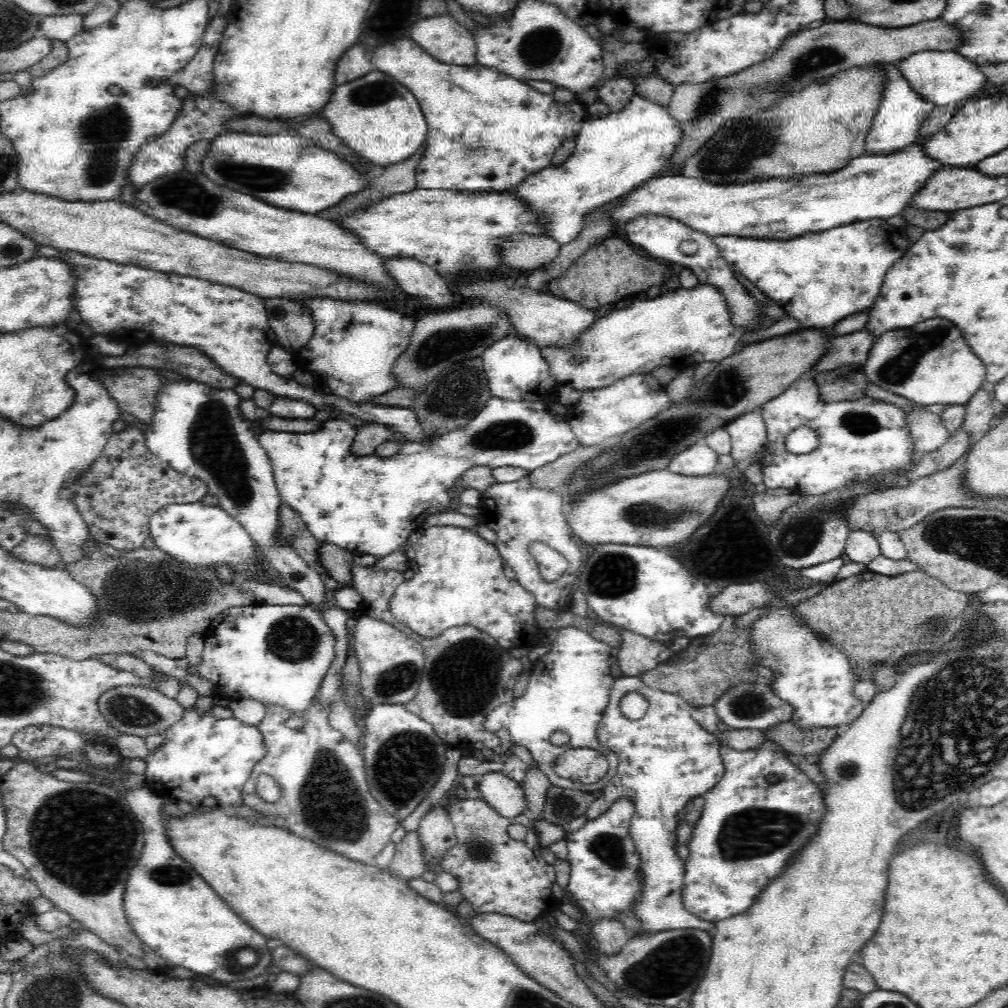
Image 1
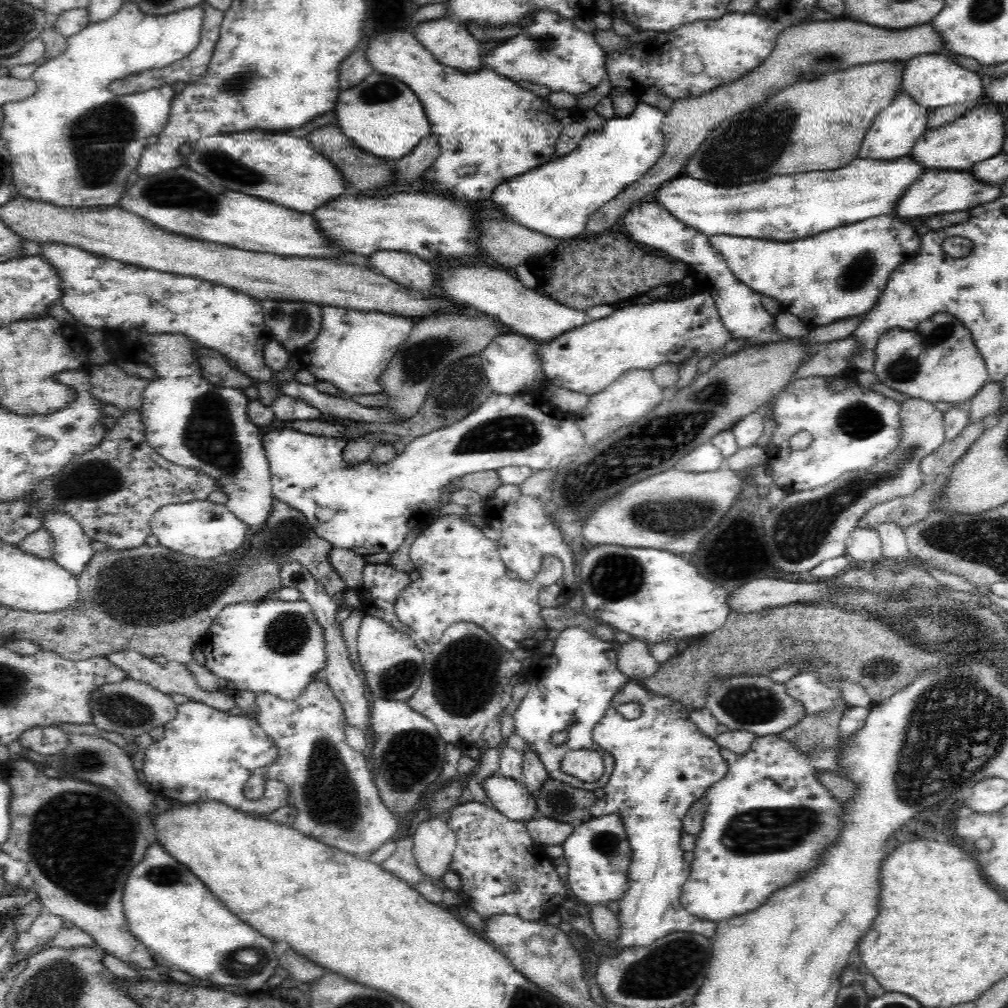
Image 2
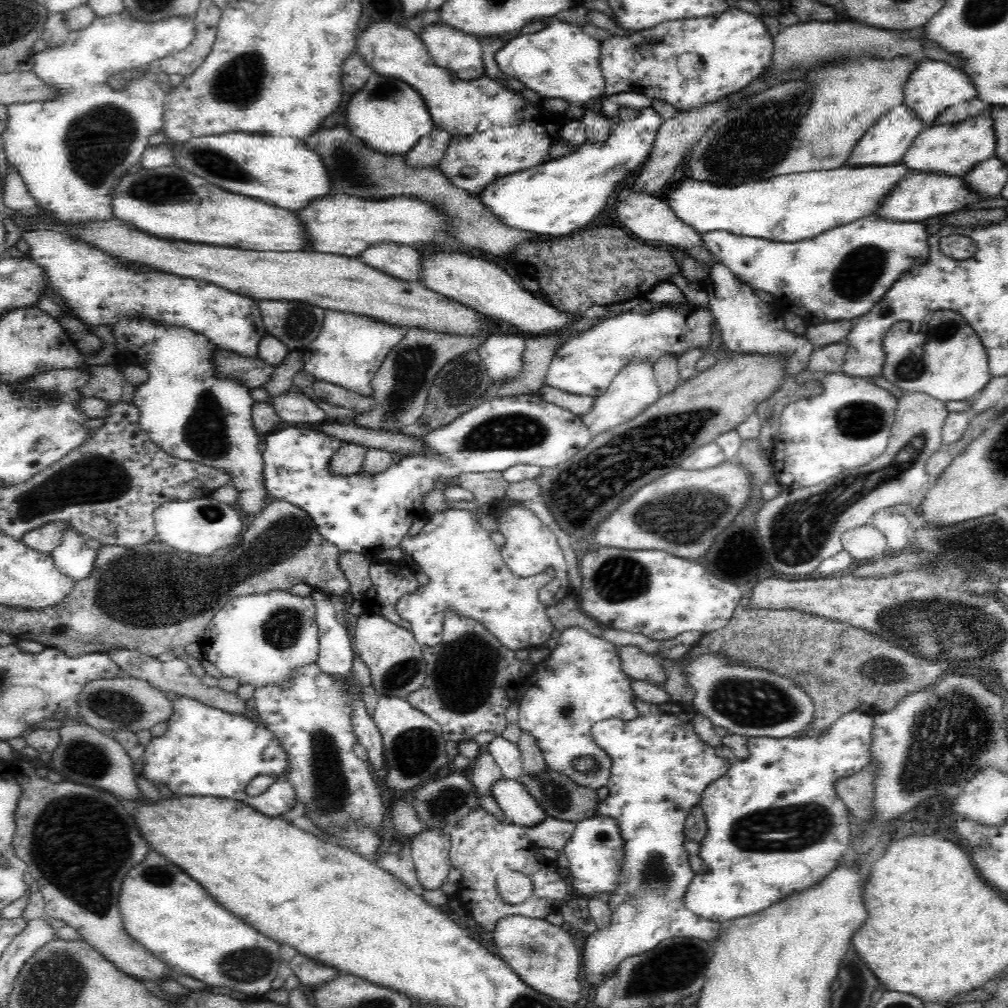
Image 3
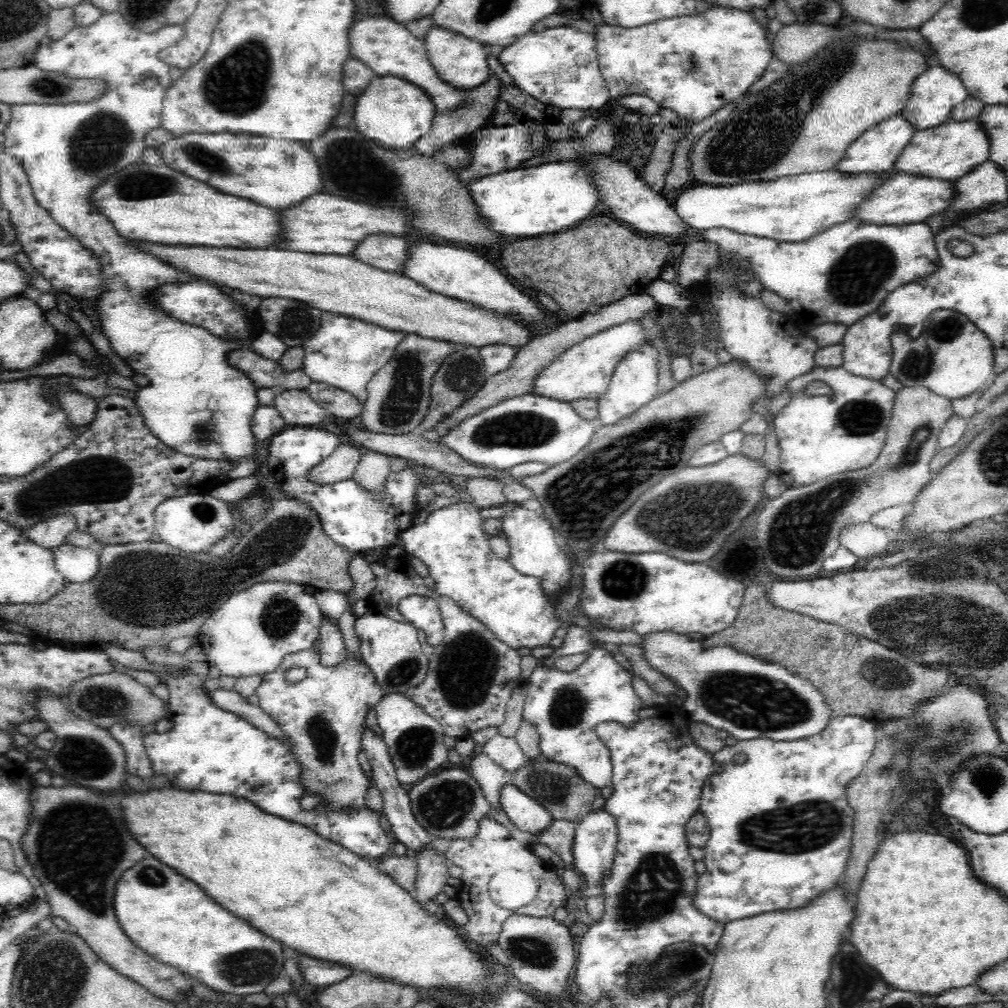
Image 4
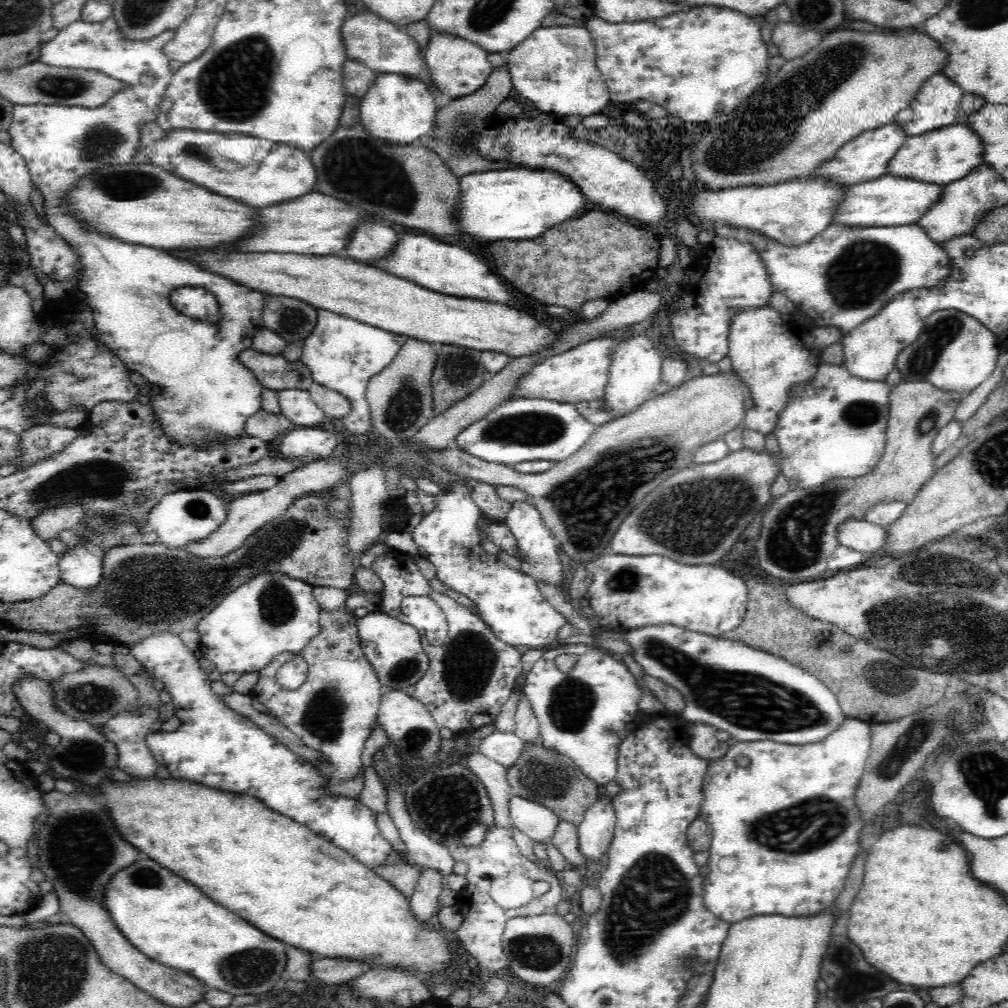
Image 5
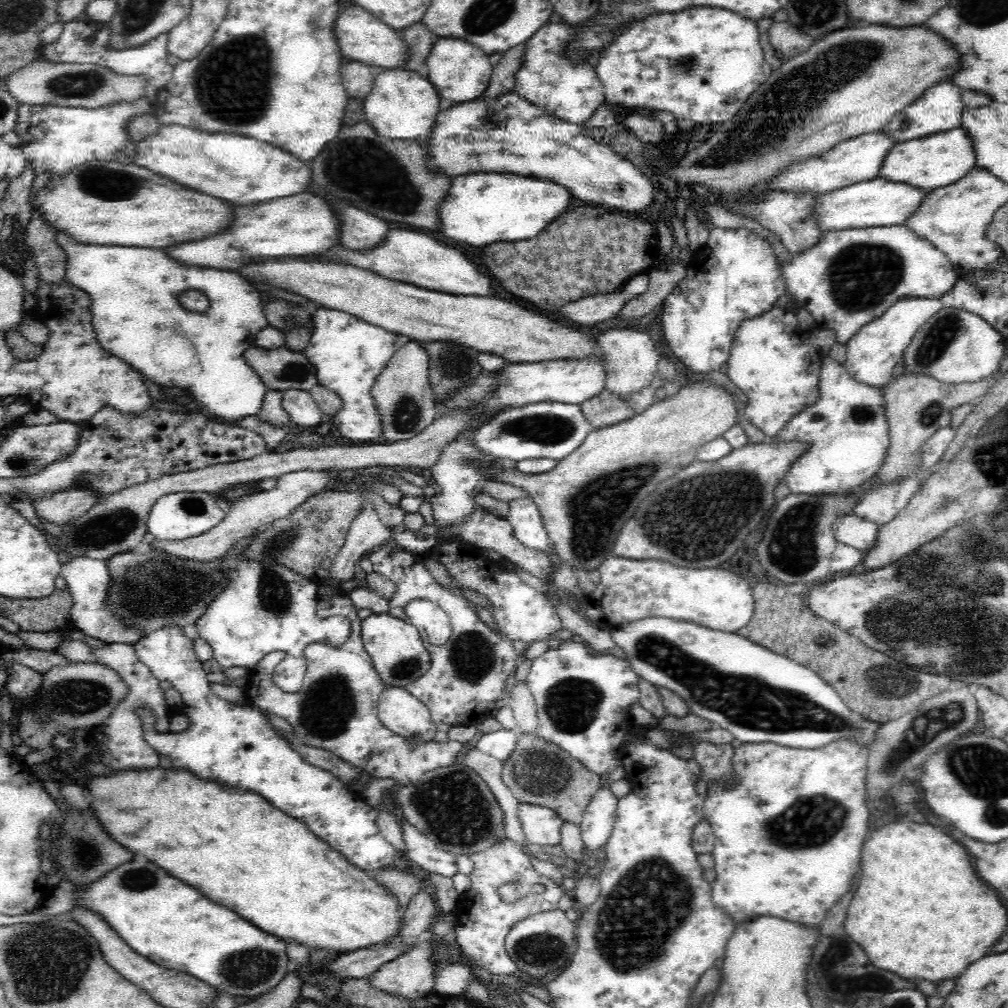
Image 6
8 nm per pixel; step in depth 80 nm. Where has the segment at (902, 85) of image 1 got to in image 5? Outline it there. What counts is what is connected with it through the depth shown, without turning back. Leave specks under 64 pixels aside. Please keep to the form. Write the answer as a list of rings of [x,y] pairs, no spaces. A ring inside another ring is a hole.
[[[893,121],[884,124],[880,128],[864,131],[860,136],[854,137],[842,148],[835,152],[833,159],[824,161],[815,171],[820,174],[823,180],[830,183],[843,184],[849,186],[864,181],[871,181],[887,174],[887,164],[898,152],[899,146],[908,138],[903,132],[903,128]]]

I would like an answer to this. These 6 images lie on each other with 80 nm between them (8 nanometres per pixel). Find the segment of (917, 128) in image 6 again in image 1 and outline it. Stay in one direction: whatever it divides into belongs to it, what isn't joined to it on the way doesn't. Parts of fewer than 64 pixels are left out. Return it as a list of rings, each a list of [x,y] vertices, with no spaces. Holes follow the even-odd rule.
[[[922,50],[896,62],[896,65],[910,83],[911,90],[936,107],[960,104],[972,94],[985,92],[988,86],[987,76],[979,69],[980,64],[962,56],[957,50]]]

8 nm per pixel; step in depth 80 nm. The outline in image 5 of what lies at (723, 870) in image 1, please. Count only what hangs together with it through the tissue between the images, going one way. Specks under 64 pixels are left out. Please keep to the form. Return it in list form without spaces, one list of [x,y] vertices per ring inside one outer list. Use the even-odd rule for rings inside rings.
[[[847,717],[842,720],[842,724],[834,732],[830,732],[829,736],[824,736],[824,738],[816,740],[814,743],[784,744],[768,739],[754,740],[754,742],[738,741],[734,746],[729,747],[729,750],[726,750],[725,756],[709,761],[709,767],[702,785],[703,801],[701,802],[699,816],[704,818],[712,829],[711,844],[707,850],[709,858],[706,863],[709,872],[704,877],[706,880],[702,880],[702,889],[704,889],[704,894],[702,894],[704,900],[702,901],[706,902],[706,906],[710,906],[707,909],[711,914],[720,916],[722,921],[734,924],[757,915],[784,914],[784,916],[812,917],[822,912],[822,910],[831,908],[832,904],[835,903],[834,900],[844,888],[846,874],[848,874],[850,864],[852,864],[852,860],[856,856],[856,850],[858,850],[858,832],[862,828],[862,823],[860,823],[860,812],[858,812],[858,807],[854,803],[854,790],[856,790],[858,780],[860,780],[860,776],[866,768],[870,747],[871,723]],[[736,756],[746,756],[750,760],[750,764],[748,766],[738,766]],[[720,860],[726,860],[730,864],[736,862],[734,872],[722,872],[720,870]]]

